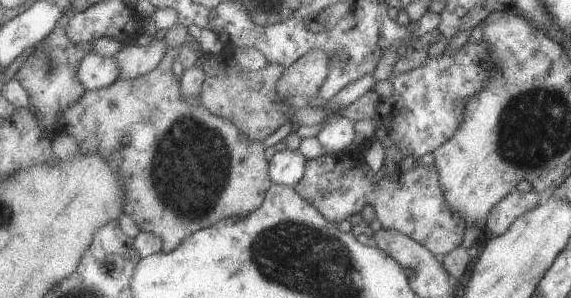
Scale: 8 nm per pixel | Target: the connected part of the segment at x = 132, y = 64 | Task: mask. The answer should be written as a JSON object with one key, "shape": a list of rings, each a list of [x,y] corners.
{"shape":[[[152,33],[152,41],[147,46],[124,45],[119,54],[115,54],[115,60],[119,61],[121,79],[139,78],[149,74],[161,60],[165,58],[169,50],[166,40],[157,40]]]}

